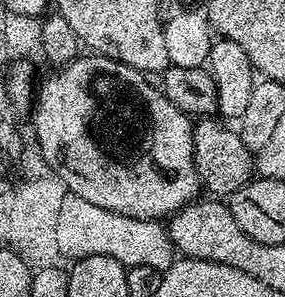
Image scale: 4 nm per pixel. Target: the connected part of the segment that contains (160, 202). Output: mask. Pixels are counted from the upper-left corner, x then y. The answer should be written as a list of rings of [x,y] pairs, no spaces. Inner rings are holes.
[[[82,53],[72,59],[66,67],[54,70],[54,75],[49,75],[45,80],[40,80],[35,91],[35,102],[32,104],[33,131],[32,138],[37,139],[39,149],[47,165],[59,173],[66,185],[68,194],[75,197],[83,197],[83,201],[91,201],[91,205],[99,205],[99,209],[111,209],[111,213],[123,213],[123,217],[135,217],[136,219],[155,219],[158,221],[168,220],[177,211],[184,209],[187,204],[194,202],[199,195],[199,180],[195,161],[193,160],[193,125],[194,120],[185,115],[161,92],[160,86],[148,83],[146,72],[131,69],[131,65],[123,65],[119,61],[109,59],[105,55],[96,53]]]

